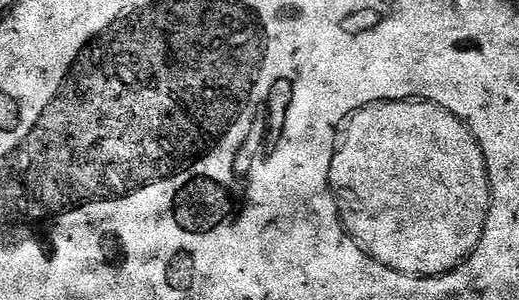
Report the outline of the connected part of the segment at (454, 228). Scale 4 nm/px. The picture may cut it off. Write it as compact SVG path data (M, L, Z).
M423 100L376 102L373 106L354 111L347 122L336 131L334 160L330 160L330 184L332 195L336 198L336 207L340 210L340 220L348 235L374 260L394 272L408 274L411 278L439 278L442 274L450 274L458 269L476 251L482 240L492 199L484 153L478 140L468 129L468 124L446 108Z

